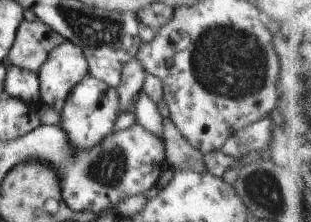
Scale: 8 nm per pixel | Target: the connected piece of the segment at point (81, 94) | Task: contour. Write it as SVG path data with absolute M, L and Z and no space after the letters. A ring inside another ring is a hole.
M87 75L68 94L64 107L59 113L60 122L58 124L67 137L67 146L73 147L76 151L88 151L114 132L113 129L120 114L117 90L106 82Z

